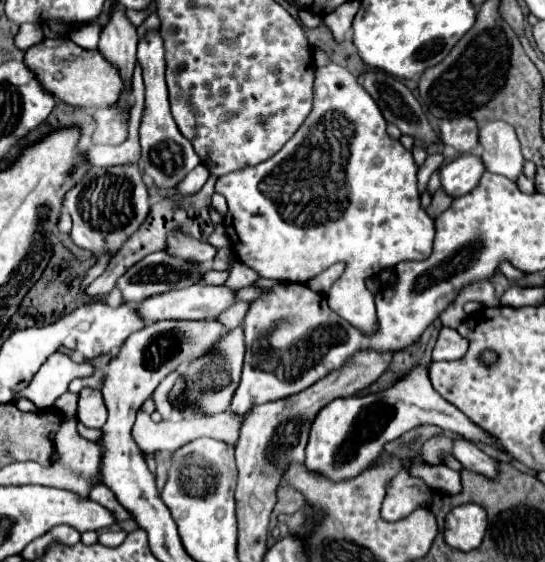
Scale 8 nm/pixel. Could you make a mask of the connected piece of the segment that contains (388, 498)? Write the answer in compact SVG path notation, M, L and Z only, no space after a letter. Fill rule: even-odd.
M411 446L413 454L403 458L403 468L387 484L387 494L381 504L381 518L387 522L397 522L409 516L417 508L427 508L433 496L433 488L409 472L411 462L415 462L417 448Z

